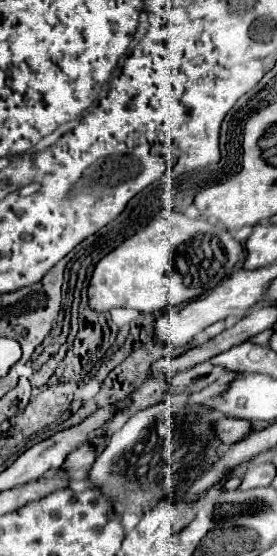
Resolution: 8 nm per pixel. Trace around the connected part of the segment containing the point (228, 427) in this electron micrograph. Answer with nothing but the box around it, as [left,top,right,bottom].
[216,417,252,445]

